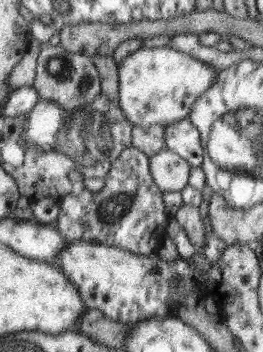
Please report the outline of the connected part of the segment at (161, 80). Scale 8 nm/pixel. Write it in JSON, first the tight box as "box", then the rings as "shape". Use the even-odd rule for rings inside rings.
{"box":[119,47,218,126],"shape":[[[171,47],[140,48],[120,64],[119,101],[136,126],[174,124],[192,113],[193,102],[216,82],[218,70]]]}

